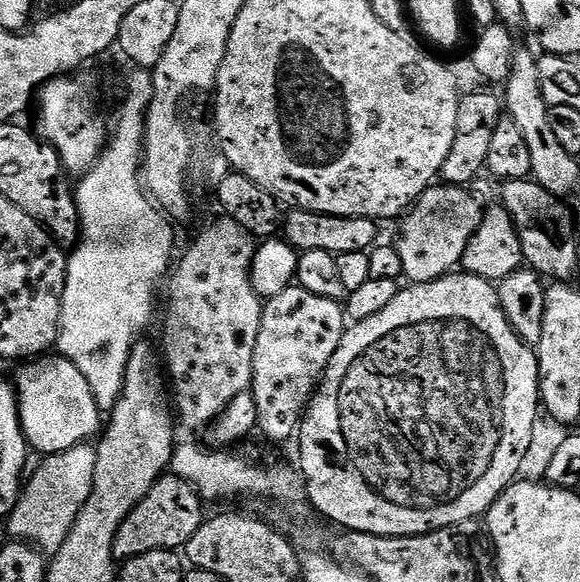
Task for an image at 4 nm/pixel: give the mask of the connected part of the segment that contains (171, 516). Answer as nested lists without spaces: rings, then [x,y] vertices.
[[[173,474],[161,476],[146,497],[131,510],[128,518],[124,518],[114,539],[115,561],[125,562],[133,556],[148,554],[148,550],[185,549],[192,534],[200,530],[204,519],[202,507],[204,501],[190,483]]]

